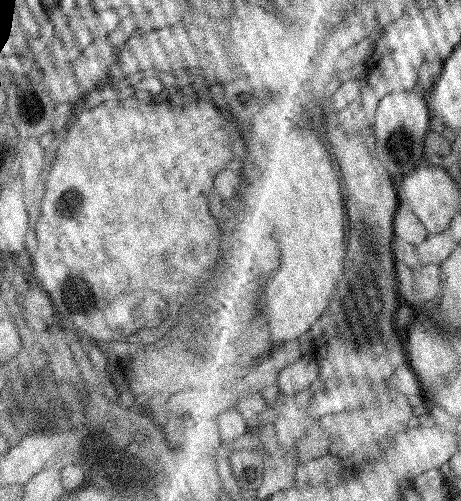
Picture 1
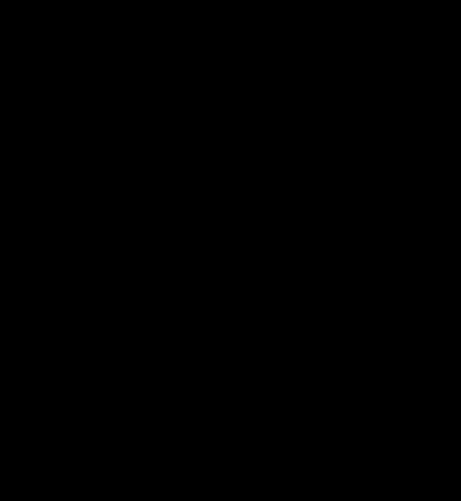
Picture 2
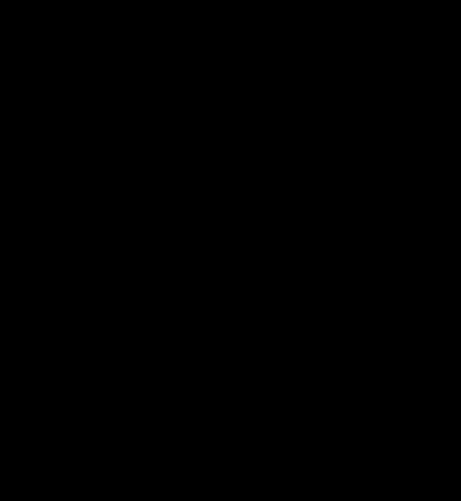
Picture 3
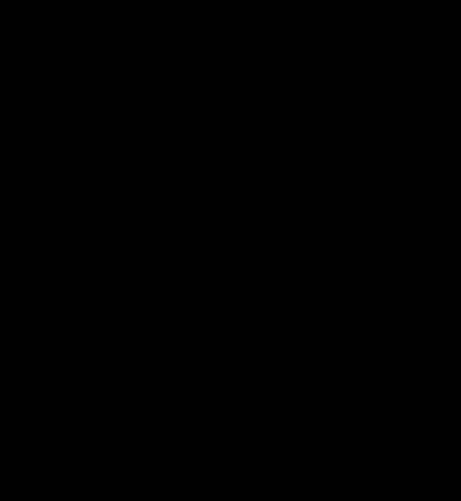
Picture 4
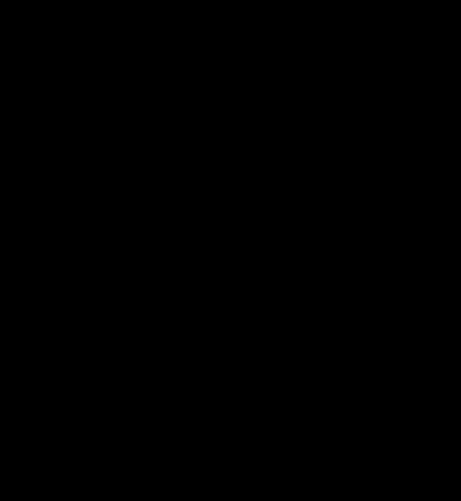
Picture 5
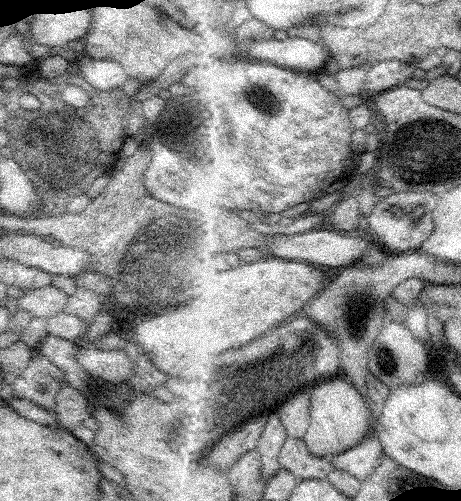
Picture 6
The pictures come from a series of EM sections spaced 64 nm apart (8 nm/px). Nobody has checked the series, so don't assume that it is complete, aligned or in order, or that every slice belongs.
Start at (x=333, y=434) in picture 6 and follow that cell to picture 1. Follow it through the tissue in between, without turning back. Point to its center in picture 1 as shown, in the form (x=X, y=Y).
(x=430, y=194)

